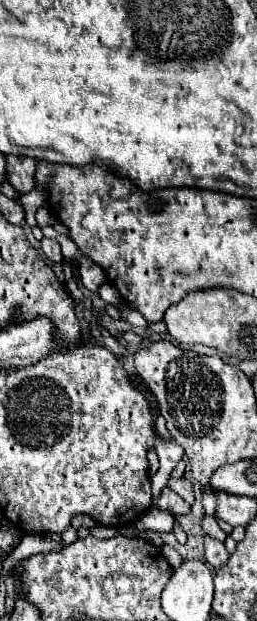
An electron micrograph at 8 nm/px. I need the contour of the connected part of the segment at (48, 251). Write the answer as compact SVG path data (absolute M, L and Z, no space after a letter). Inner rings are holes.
M44 237L40 241L40 249L42 249L42 253L44 253L46 259L50 259L54 263L62 263L62 251L60 251L60 243L56 239Z

